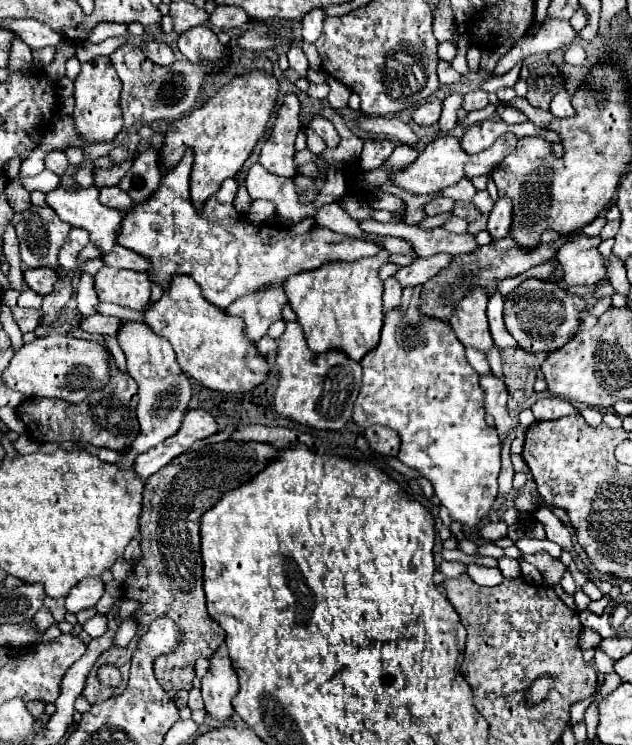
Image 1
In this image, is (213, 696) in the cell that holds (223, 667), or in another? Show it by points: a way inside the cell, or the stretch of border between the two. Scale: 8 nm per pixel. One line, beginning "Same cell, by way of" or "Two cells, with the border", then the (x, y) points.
Same cell, by way of (220, 682)

